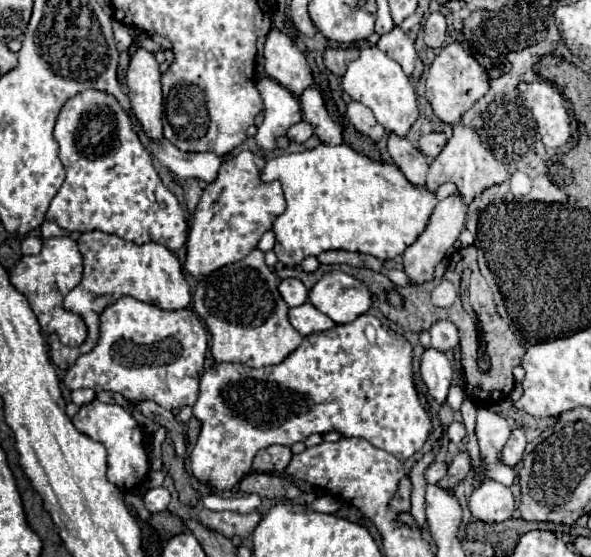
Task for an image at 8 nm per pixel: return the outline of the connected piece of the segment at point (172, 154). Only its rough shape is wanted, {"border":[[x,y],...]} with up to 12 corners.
{"border":[[152,141],[152,155],[180,179],[214,181],[222,159]]}

